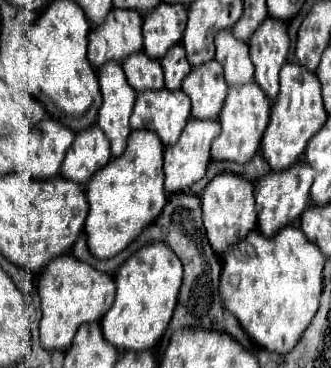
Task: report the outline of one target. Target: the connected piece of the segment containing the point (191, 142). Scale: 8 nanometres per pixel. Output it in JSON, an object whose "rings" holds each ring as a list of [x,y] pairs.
{"rings":[[[190,118],[188,128],[184,128],[180,140],[172,148],[164,150],[164,174],[166,174],[164,190],[168,194],[186,192],[194,182],[204,178],[208,162],[210,162],[210,144],[218,134],[220,134],[220,124],[218,122]]]}

